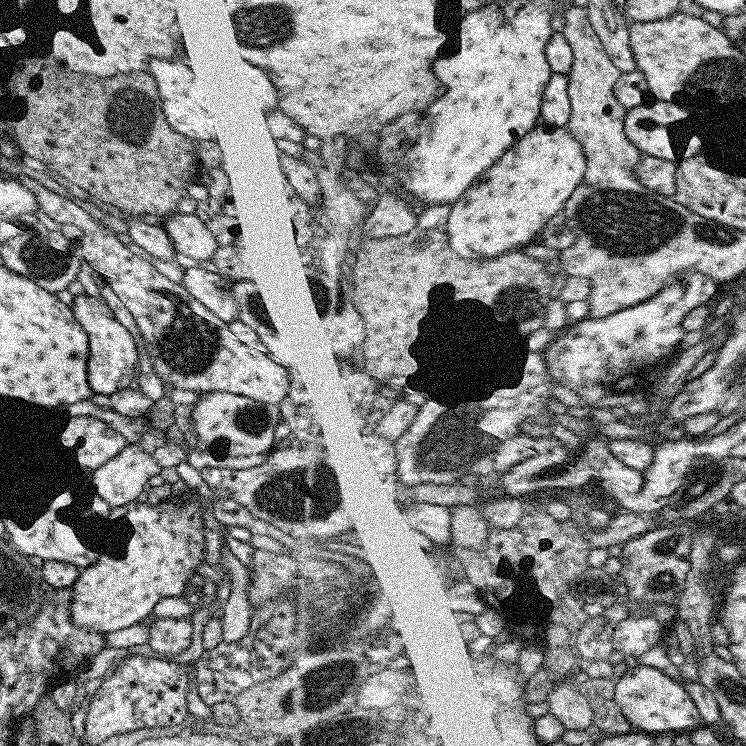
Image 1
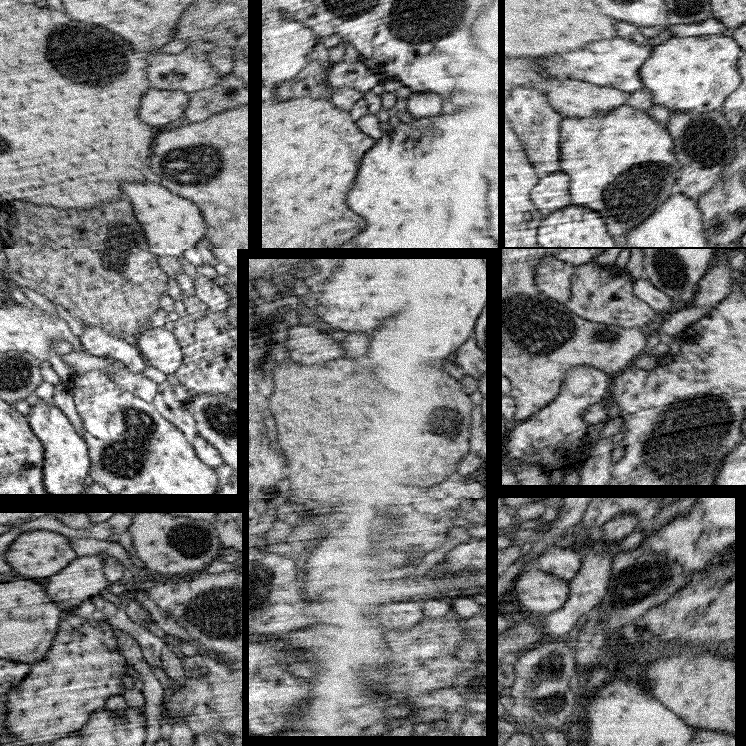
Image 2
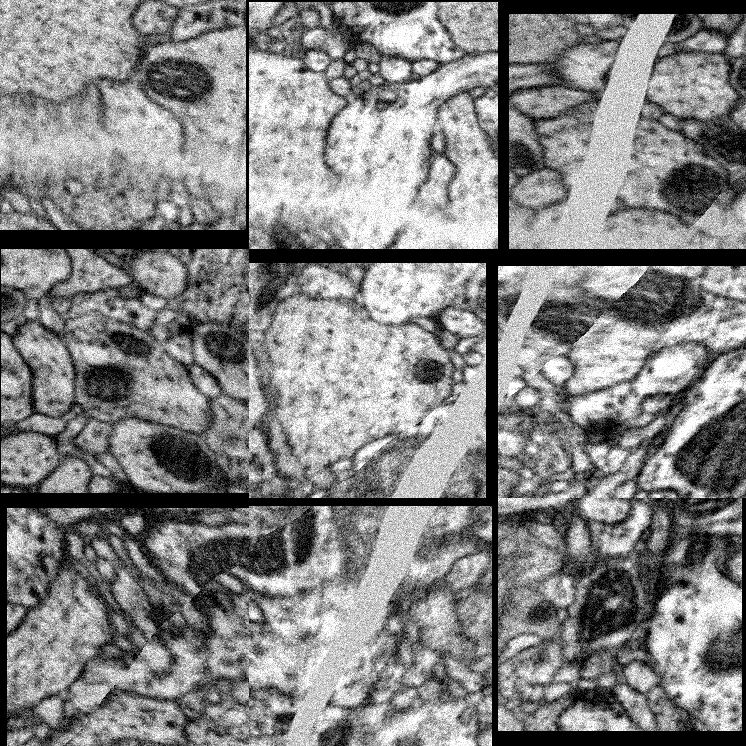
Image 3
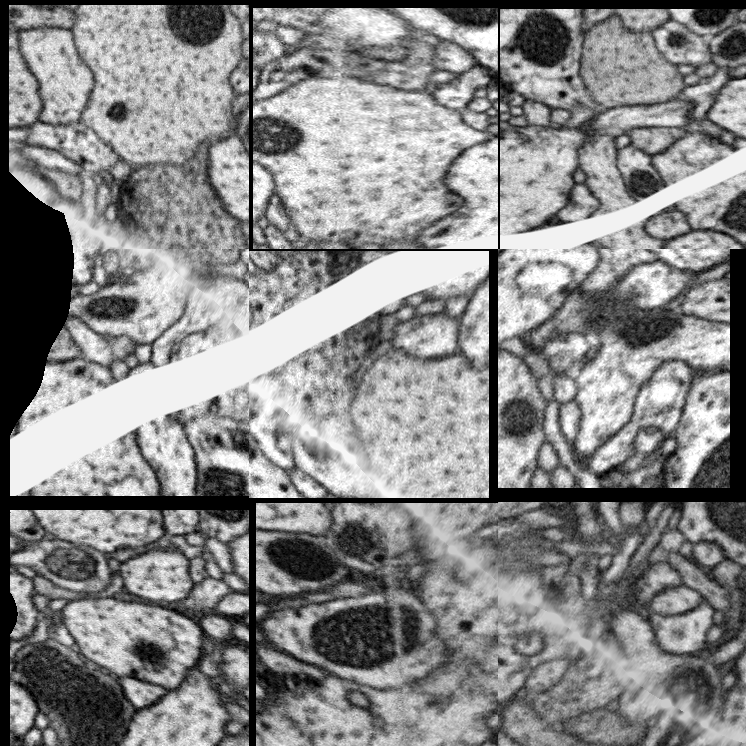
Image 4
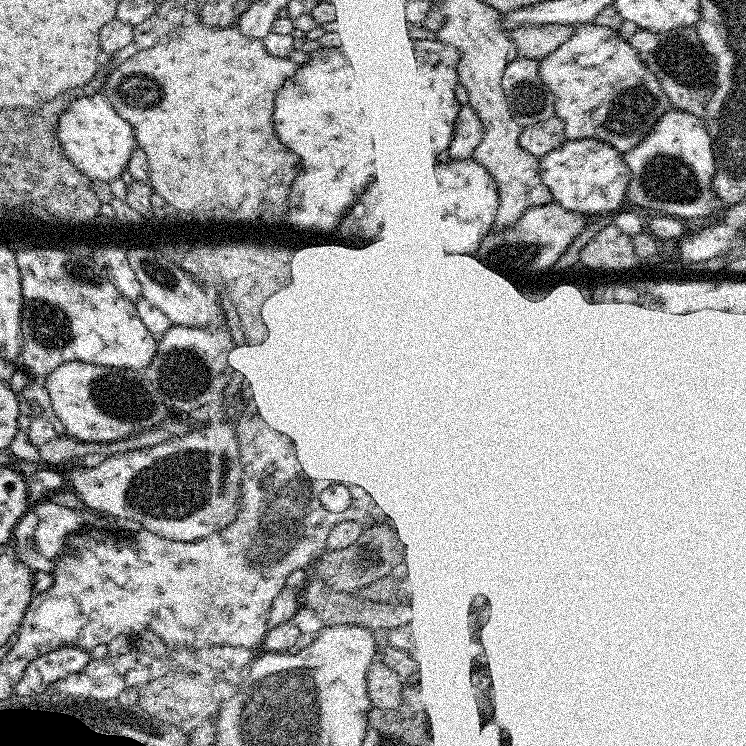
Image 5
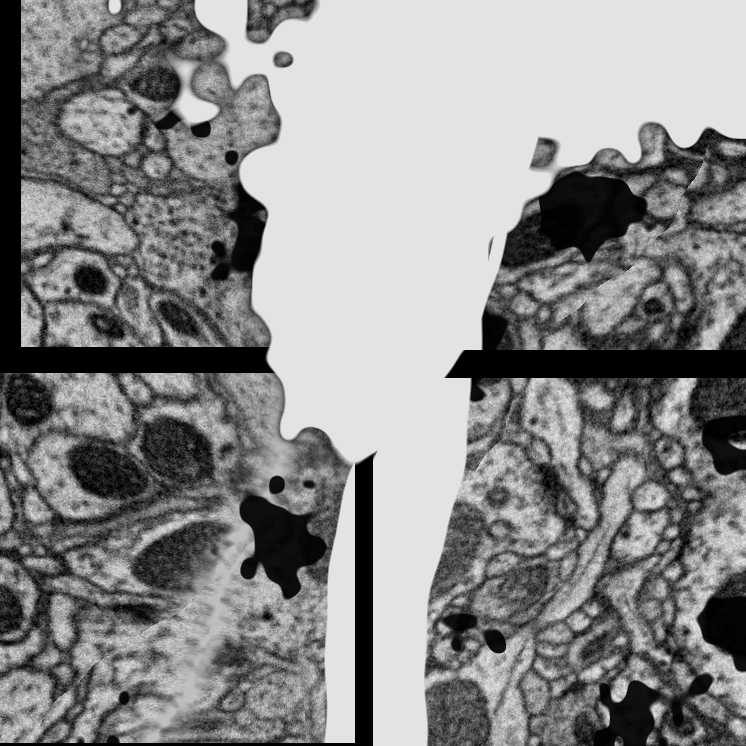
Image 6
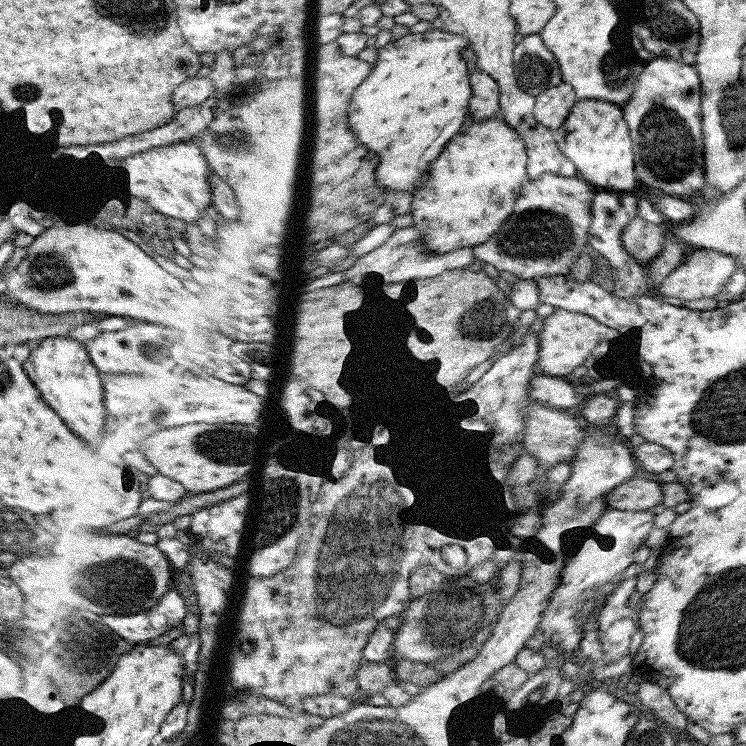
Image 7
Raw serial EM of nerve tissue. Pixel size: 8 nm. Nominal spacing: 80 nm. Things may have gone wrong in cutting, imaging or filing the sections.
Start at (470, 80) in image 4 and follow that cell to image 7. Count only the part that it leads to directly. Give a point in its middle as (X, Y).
(325, 29)

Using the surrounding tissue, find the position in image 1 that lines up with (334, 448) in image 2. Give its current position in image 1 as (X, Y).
(400, 311)

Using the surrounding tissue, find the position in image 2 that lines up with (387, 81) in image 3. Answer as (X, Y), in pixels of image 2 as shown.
(414, 114)

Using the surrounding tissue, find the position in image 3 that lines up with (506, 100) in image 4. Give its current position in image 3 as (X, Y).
(360, 53)

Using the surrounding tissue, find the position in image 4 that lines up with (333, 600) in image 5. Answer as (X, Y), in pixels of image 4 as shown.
(534, 740)

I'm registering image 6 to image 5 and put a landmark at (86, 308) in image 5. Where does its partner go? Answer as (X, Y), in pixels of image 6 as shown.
(70, 381)

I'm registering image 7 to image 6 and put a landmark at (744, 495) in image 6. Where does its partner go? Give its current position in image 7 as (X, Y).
(742, 494)

